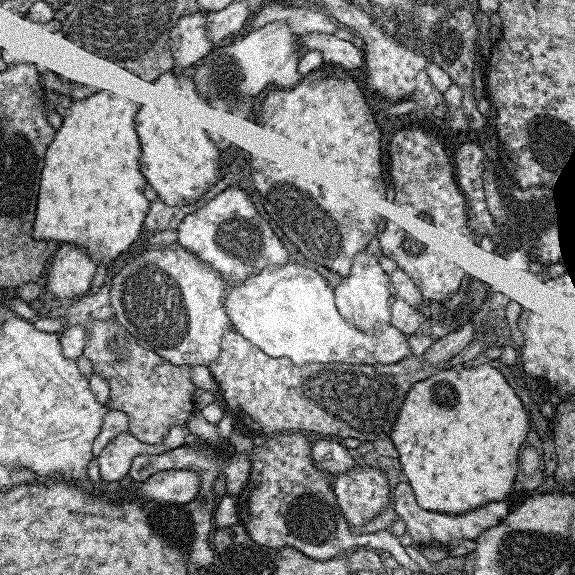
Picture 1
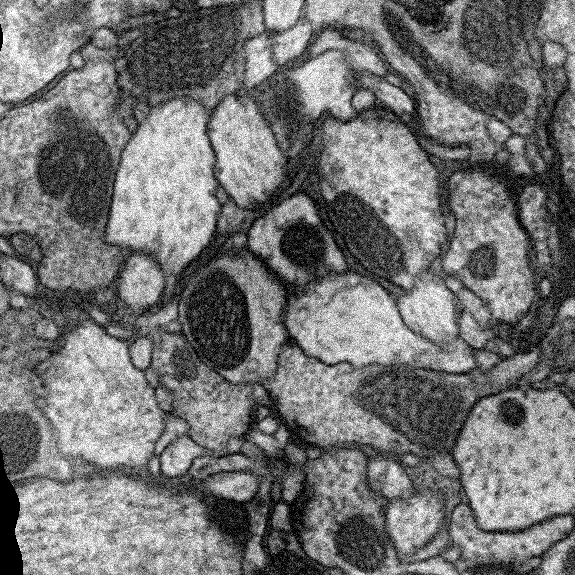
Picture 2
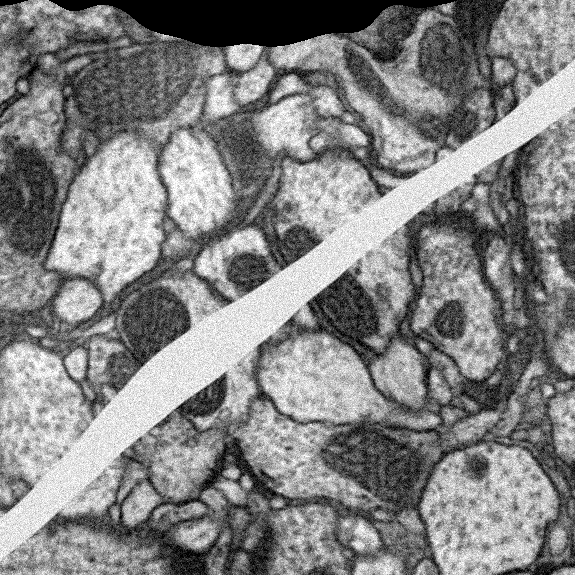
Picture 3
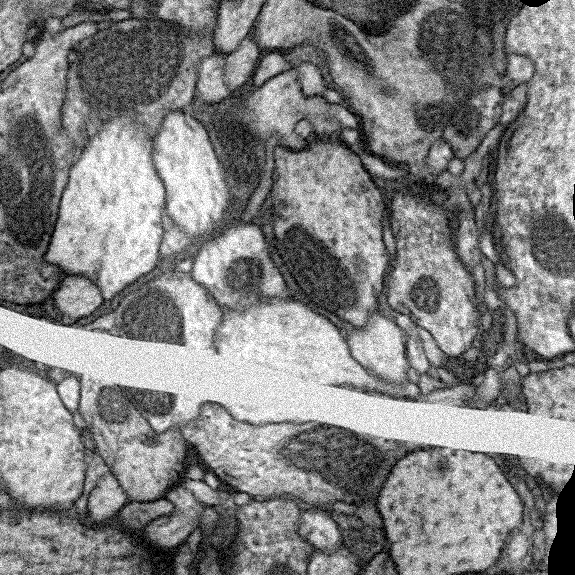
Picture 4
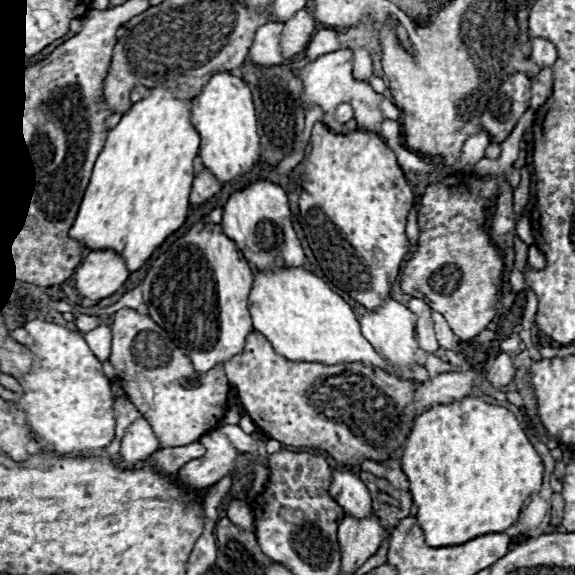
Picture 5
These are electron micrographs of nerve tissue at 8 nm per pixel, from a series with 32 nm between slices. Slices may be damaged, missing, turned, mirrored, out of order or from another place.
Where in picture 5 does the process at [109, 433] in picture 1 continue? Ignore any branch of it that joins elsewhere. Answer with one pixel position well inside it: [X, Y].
[125, 412]

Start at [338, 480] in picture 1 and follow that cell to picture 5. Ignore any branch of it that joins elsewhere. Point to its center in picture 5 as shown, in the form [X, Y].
[358, 542]

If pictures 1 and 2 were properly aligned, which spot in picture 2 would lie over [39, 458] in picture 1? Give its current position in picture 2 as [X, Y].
[103, 453]

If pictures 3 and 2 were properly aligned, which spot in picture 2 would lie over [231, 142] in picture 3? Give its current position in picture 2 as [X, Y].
[273, 103]

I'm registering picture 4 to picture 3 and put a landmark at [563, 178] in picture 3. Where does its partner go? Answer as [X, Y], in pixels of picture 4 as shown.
[541, 163]

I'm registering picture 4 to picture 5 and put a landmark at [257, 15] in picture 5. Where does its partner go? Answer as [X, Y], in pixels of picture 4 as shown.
[202, 47]

